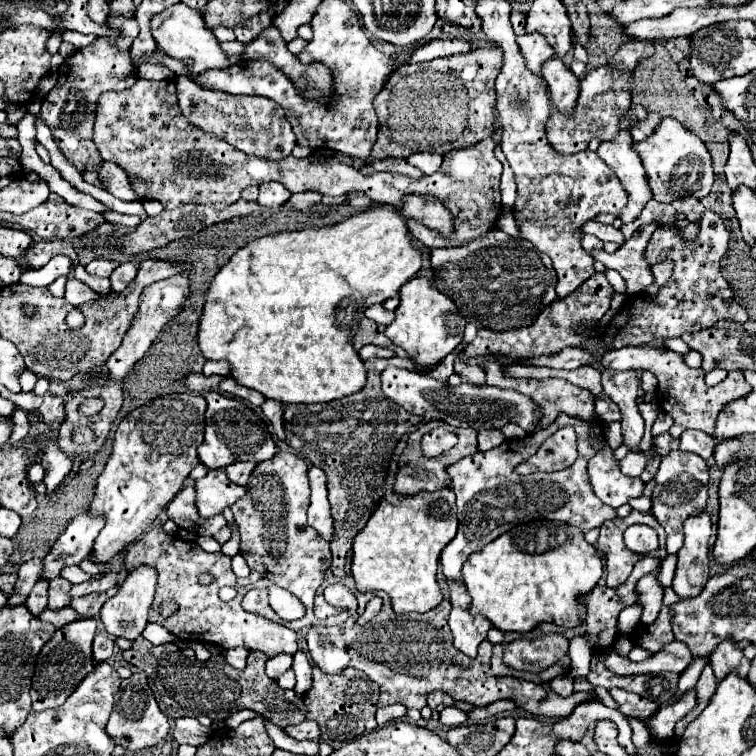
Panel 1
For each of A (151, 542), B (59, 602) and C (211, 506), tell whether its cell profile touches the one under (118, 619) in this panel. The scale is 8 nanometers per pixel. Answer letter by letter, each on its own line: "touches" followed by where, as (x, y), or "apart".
A: touches (155, 588)
B: apart
C: apart

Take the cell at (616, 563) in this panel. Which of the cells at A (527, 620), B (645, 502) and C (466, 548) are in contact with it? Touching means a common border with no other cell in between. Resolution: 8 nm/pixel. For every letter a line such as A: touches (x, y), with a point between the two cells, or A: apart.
A: touches (601, 556)
B: touches (642, 512)
C: touches (606, 521)

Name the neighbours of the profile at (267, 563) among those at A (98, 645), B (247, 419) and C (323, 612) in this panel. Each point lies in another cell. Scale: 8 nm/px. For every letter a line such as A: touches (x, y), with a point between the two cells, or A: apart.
A: apart
B: touches (266, 459)
C: touches (313, 600)

